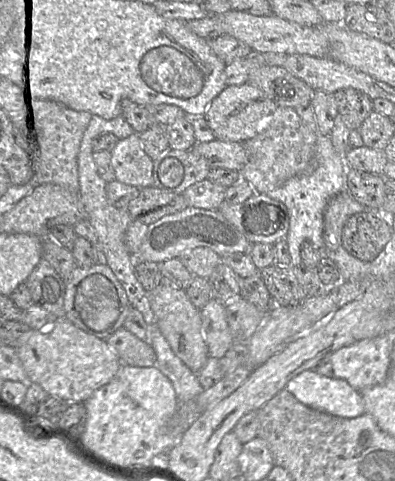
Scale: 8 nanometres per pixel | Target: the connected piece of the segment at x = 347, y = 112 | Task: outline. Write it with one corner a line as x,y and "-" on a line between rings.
344,88
334,94
338,115
350,130
358,130
366,117
373,111
372,100
363,92

